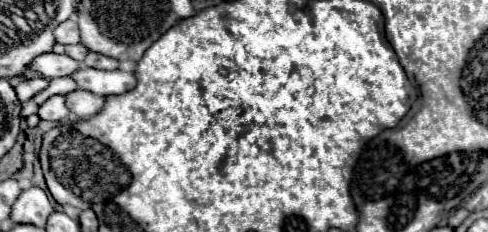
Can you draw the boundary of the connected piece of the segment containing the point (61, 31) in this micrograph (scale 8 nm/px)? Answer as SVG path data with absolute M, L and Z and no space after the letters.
M68 19L64 23L60 23L56 29L54 29L54 39L62 45L70 45L70 43L78 43L80 41L80 31L78 31L78 25L76 21Z

